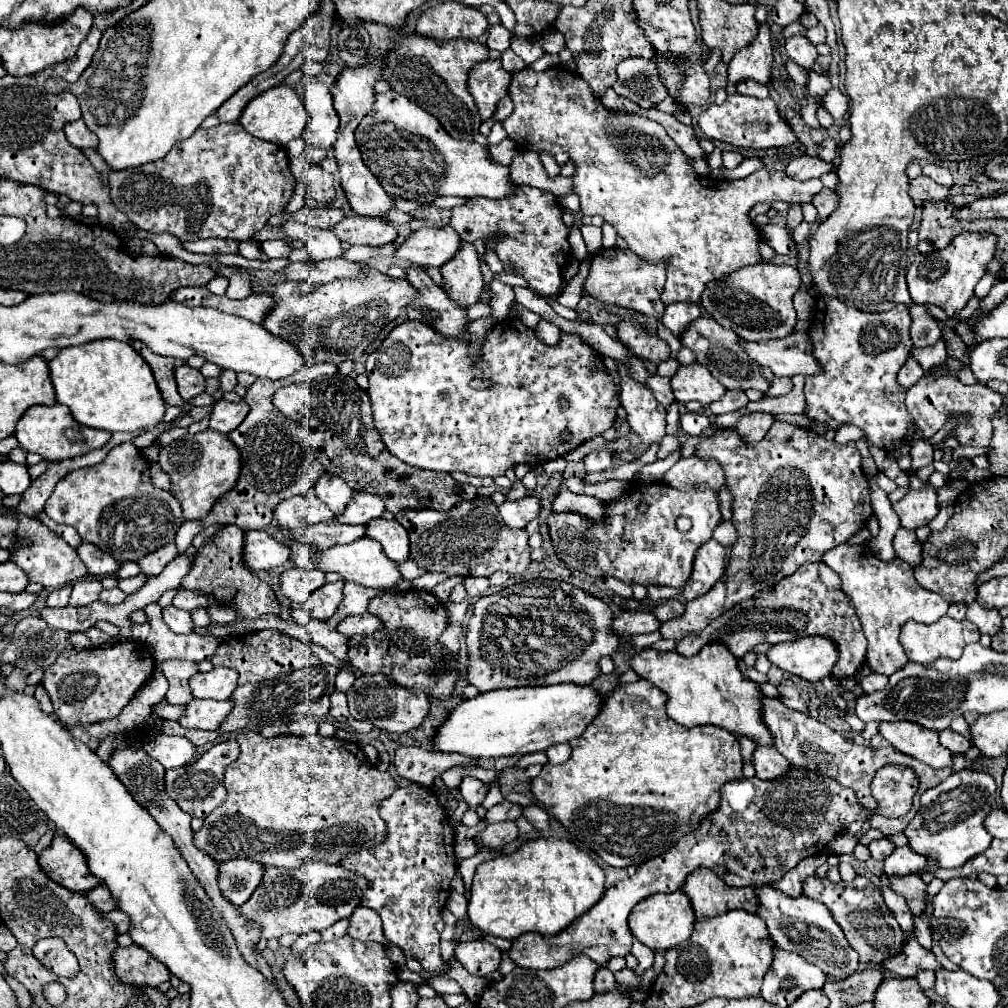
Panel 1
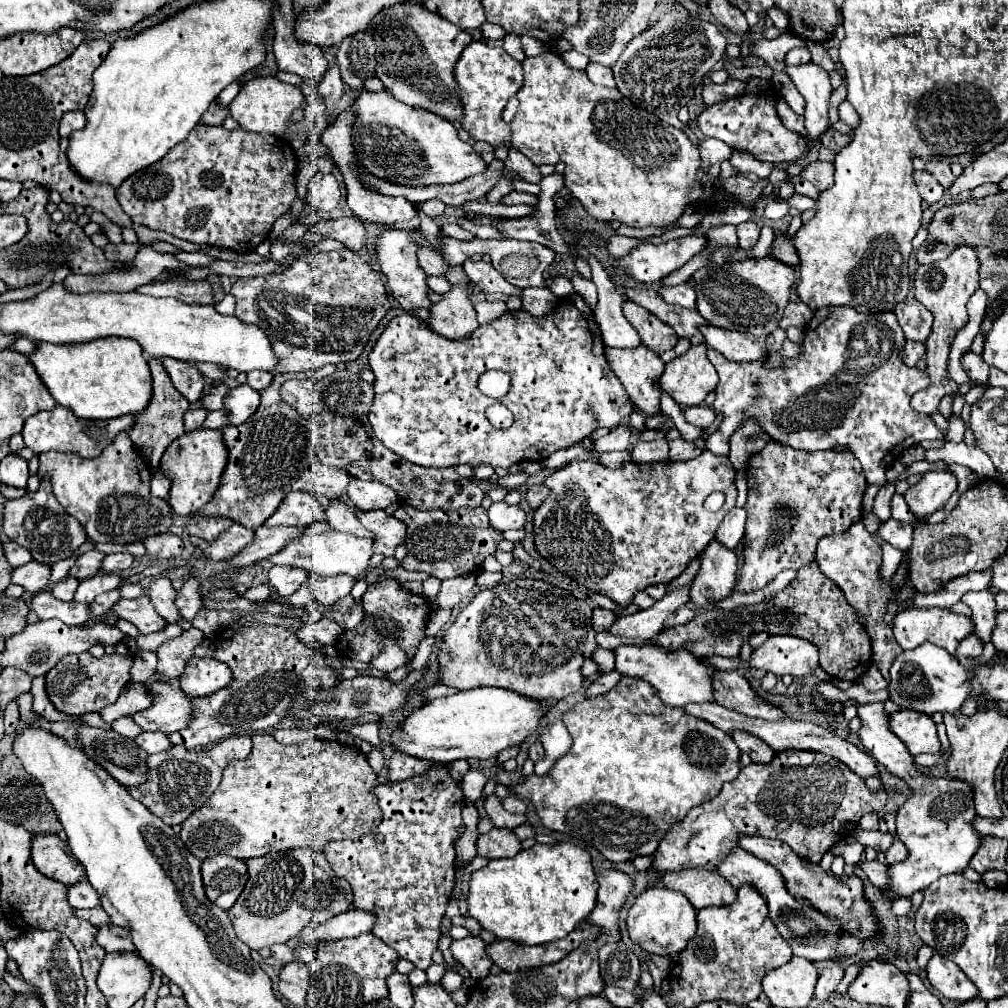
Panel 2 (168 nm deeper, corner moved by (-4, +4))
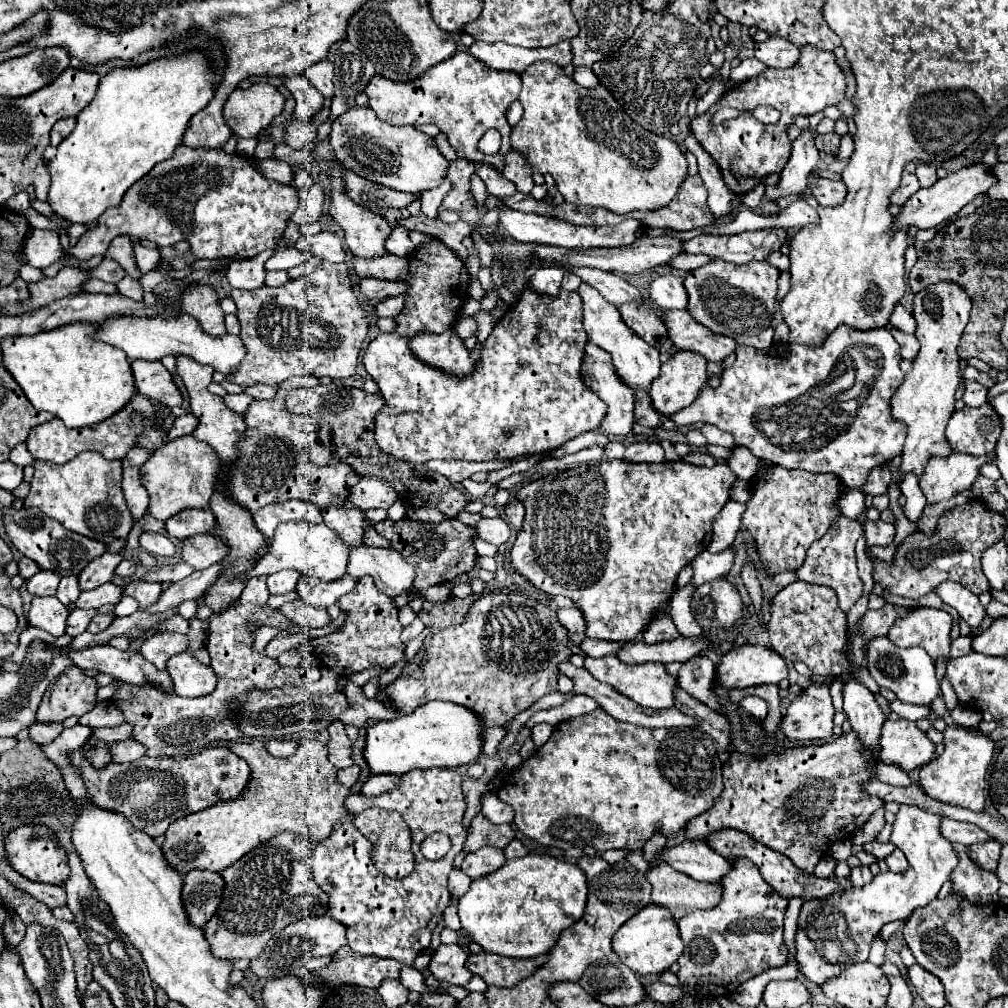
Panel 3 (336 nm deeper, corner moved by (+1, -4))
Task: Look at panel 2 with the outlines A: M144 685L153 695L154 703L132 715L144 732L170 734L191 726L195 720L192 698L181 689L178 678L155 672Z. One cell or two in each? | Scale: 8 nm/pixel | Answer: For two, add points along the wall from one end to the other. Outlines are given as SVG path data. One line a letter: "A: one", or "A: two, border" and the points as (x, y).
A: one

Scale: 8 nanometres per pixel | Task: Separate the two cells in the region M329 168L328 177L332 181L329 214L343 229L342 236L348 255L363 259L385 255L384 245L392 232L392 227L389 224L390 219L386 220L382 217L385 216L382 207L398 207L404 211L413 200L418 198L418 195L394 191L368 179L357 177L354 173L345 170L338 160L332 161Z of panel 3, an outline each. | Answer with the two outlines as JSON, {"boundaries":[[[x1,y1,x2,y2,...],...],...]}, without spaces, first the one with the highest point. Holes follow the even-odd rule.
{"boundaries":[[[338,160,331,162,329,166,328,177,332,181,332,191,330,191,329,214,334,221,342,227,343,240,345,240,345,248,348,250,350,257,361,257,363,259,371,259,385,255,385,241,389,238,392,227,390,227,390,219,384,219,384,213,372,211,366,206,355,203,353,198,348,196,344,183,345,168]],[[348,170,344,171,344,183,348,196,353,198,355,203,376,212,384,213,382,207,398,207,404,211,413,200,418,198,418,195,413,193,394,191,368,179,357,177]]]}

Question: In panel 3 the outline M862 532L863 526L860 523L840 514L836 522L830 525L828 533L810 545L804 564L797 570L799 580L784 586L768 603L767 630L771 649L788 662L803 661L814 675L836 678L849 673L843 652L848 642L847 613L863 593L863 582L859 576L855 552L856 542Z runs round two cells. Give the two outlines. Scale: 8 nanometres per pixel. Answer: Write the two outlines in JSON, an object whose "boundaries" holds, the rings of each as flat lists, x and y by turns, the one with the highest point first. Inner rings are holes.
{"boundaries":[[[840,514,836,522,830,525,828,533,810,545,804,564,797,570,799,580,834,589,839,607,846,614,863,593,863,582,859,576,855,552,856,542,862,532,863,526,860,523]],[[798,580,774,595,768,603,771,649,788,662,804,662,814,675,839,677,849,673,844,650,848,642,847,614,839,607,834,589]]]}

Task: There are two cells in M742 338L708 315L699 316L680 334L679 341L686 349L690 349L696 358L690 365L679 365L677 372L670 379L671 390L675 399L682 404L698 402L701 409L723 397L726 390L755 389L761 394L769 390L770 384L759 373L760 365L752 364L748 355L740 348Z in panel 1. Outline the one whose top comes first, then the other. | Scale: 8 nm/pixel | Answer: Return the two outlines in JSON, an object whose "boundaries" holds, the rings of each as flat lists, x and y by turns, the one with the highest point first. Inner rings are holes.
{"boundaries":[[[705,314,699,316,695,321,691,321,679,338,681,345,693,352,696,361,708,367,721,385,726,387,726,390,741,390,745,392,746,389,752,388,763,394,769,390,771,383,759,373,760,365,752,364,752,361,748,360,747,353,744,352,743,348,740,348,741,340,742,338,737,334,731,332,730,329,725,329,721,324,710,319]],[[696,360,690,365,679,365,670,379,670,385,679,404,695,401,703,410,707,410,710,403,723,397,726,392,726,387,721,385,708,367]]]}

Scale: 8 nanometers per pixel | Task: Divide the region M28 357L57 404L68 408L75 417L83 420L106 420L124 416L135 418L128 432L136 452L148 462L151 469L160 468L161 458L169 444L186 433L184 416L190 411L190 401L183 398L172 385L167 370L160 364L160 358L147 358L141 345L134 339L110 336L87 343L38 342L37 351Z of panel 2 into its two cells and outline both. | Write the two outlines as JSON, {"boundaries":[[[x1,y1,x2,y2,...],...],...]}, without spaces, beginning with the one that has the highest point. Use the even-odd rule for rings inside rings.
{"boundaries":[[[110,336,87,343,38,342,37,351,28,357,57,404,68,408,75,417,83,420,106,420,124,416,137,418,151,402,153,385,148,358,134,339]],[[148,358,150,373,152,375,152,399,149,406,135,418,135,422,128,430,136,452,148,462,151,469,160,468,163,453,175,439,186,433,184,416,190,411,190,401,183,398,183,395,172,385,167,370,160,364,160,358]]]}

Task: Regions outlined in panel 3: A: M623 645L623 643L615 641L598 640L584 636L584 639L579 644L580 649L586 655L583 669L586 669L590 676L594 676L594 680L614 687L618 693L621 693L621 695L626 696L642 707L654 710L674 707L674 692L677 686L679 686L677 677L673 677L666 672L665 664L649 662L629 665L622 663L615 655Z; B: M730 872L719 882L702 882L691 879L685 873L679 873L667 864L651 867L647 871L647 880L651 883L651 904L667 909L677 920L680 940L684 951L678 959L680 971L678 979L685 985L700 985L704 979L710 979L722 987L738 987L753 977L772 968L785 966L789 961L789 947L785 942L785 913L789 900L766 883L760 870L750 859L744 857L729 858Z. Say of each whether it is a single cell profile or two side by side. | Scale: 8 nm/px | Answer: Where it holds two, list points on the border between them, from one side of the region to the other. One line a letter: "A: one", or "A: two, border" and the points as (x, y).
A: two, border (614, 655), (605, 654), (598, 658), (585, 657)
B: two, border (719, 882), (721, 885), (721, 898), (719, 902), (712, 908), (690, 911), (677, 920)

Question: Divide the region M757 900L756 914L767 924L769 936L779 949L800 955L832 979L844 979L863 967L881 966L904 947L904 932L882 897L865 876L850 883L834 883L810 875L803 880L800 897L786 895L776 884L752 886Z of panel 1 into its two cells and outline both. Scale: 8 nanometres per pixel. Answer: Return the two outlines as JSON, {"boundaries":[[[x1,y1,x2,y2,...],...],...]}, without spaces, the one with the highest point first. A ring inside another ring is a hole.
{"boundaries":[[[810,875,803,880,802,894,812,901,825,905,828,912,831,912,847,942,859,955,863,967,881,966,883,961,895,957,903,950,905,934,895,915,885,905,881,891,869,878,856,876,850,883,842,880,834,883,829,879]],[[771,882,752,886,752,892,757,900,756,914,767,924,769,936,779,949,800,955,804,961,819,967,826,976,830,975,834,980,860,972,862,965,859,955,849,945,843,931,825,905,812,901,803,894,796,898,790,897]]]}

